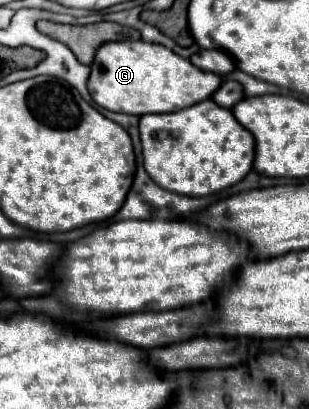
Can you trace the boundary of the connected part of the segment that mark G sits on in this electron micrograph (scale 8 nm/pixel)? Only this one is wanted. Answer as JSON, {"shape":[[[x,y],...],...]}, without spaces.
{"shape":[[[122,40],[102,44],[94,56],[88,90],[94,102],[112,112],[124,114],[160,114],[176,112],[208,100],[218,88],[222,78],[192,66],[190,60],[174,54],[170,48],[144,40]]]}

